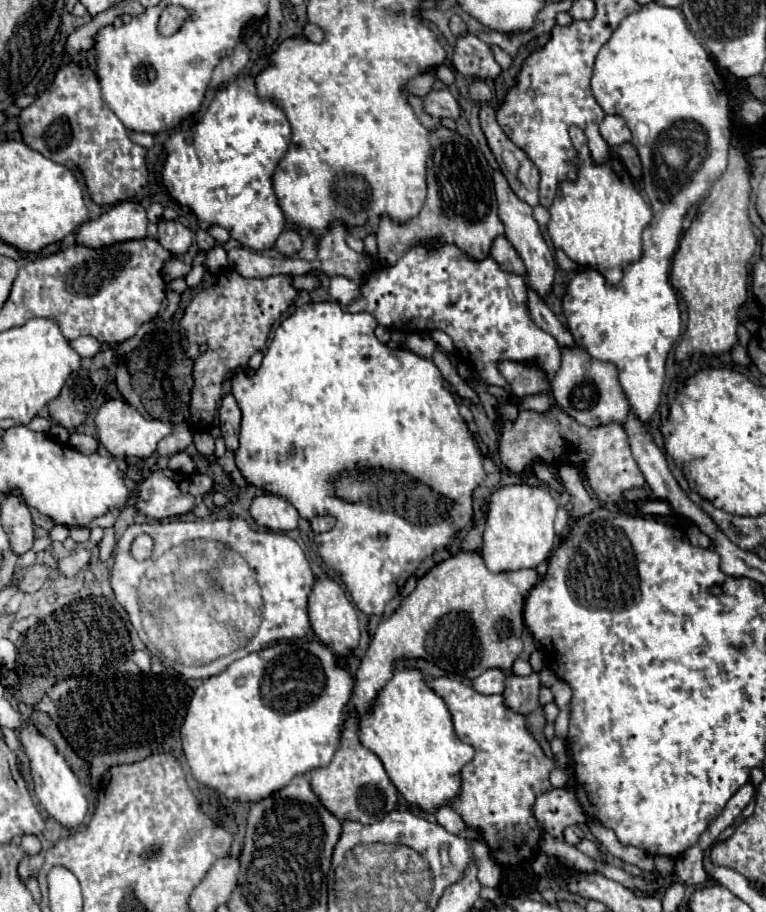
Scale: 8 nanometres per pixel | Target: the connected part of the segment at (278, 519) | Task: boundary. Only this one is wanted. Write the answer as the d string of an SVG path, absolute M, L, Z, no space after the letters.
M260 495L250 505L250 515L260 527L272 531L290 531L298 527L298 511L278 495Z

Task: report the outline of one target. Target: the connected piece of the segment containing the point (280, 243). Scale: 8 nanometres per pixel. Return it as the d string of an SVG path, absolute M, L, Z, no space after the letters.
M294 229L284 231L284 233L278 237L276 245L274 245L274 249L276 249L280 255L284 255L284 257L296 255L296 253L300 251L300 247L302 247L302 239L300 239L300 235L298 235Z

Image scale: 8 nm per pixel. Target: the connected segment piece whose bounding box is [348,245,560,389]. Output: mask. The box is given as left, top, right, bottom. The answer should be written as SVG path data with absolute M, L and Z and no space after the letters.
M454 245L444 247L412 247L406 255L398 259L394 267L376 267L366 281L362 283L362 295L350 307L350 313L370 313L374 315L376 323L390 329L390 331L404 331L404 333L430 333L440 329L450 335L454 341L456 351L460 357L490 385L500 385L506 389L506 381L500 375L496 363L502 359L510 361L524 361L540 365L548 379L552 379L560 367L560 347L552 335L540 331L528 315L526 307L526 285L520 275L506 273L498 267L494 259L472 261L466 253L462 253Z

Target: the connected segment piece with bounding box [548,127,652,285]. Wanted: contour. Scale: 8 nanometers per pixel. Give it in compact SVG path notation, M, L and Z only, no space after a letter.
M572 127L570 137L572 137L572 143L574 143L574 147L578 151L578 157L580 157L578 181L560 185L560 189L556 193L556 199L550 205L552 219L548 223L548 233L550 233L550 239L552 239L554 247L562 249L572 261L576 261L578 265L586 265L594 271L600 271L600 275L604 275L608 285L616 285L616 283L620 283L626 267L636 263L642 257L642 231L652 219L652 209L646 205L646 201L634 189L634 185L630 181L630 175L622 167L622 163L614 165L616 161L610 159L604 165L596 165L590 159L590 151L588 151L584 133L578 127Z

